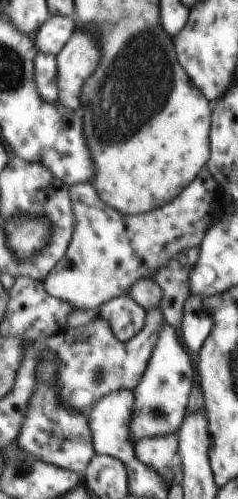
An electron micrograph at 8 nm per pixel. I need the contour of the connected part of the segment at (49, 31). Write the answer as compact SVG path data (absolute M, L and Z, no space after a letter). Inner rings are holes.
M50 16L45 25L33 37L37 51L46 55L57 56L74 33L76 18L72 16Z

